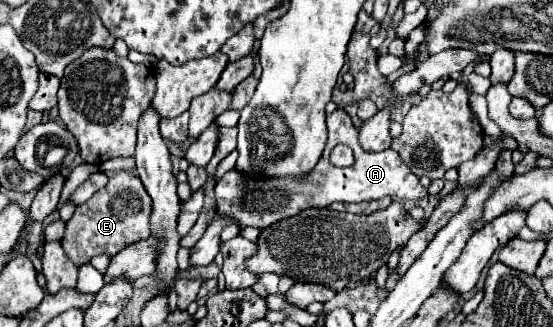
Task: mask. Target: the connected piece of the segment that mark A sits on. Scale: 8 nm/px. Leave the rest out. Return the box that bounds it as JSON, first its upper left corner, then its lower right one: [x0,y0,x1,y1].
[215,109,427,227]

